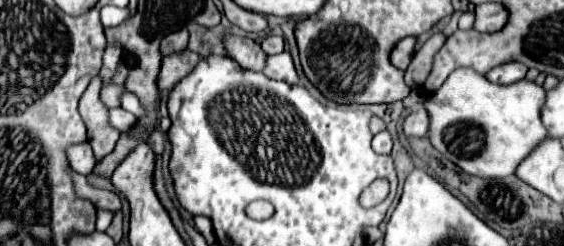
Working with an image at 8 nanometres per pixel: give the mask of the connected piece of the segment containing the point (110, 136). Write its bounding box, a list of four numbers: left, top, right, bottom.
[79,77,119,163]

